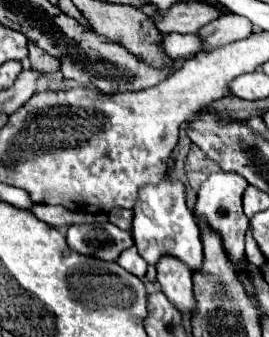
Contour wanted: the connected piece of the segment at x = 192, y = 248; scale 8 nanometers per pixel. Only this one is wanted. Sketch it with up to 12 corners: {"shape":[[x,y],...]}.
{"shape":[[164,178],[136,200],[134,244],[202,268],[198,224],[184,184]]}

